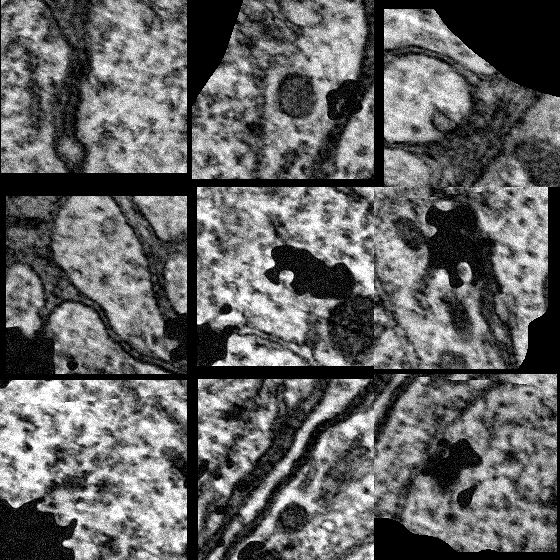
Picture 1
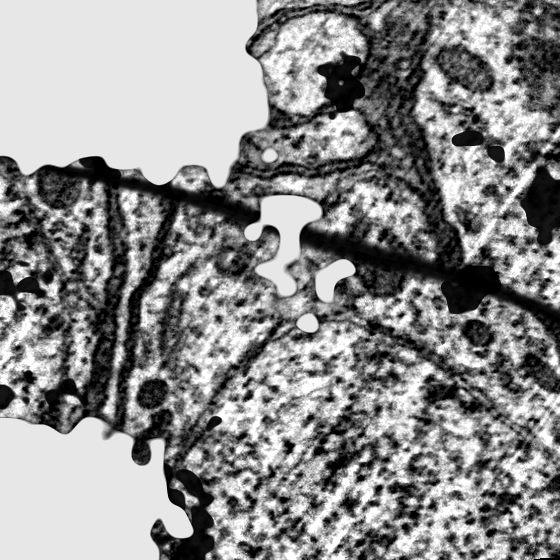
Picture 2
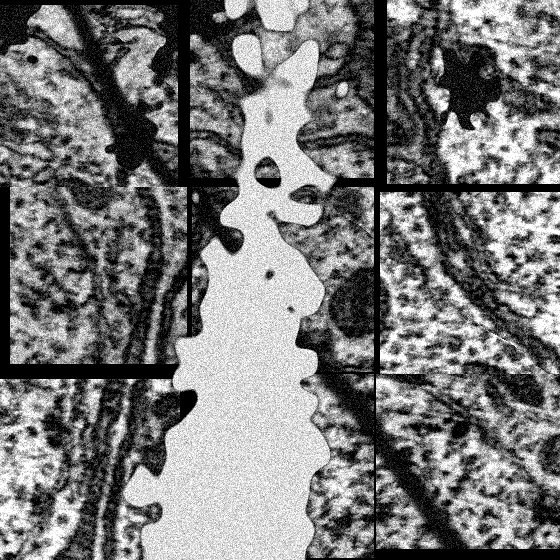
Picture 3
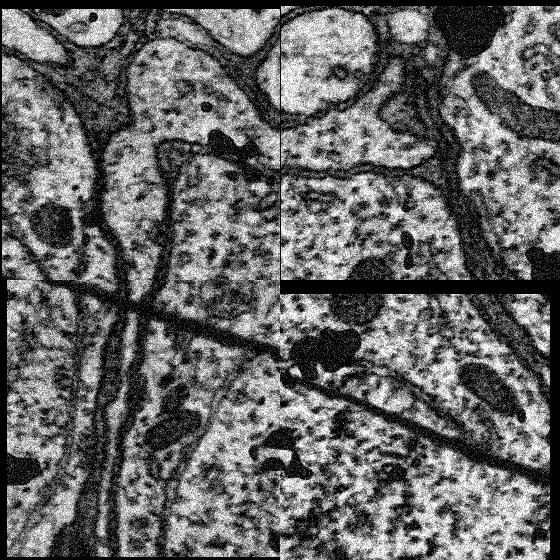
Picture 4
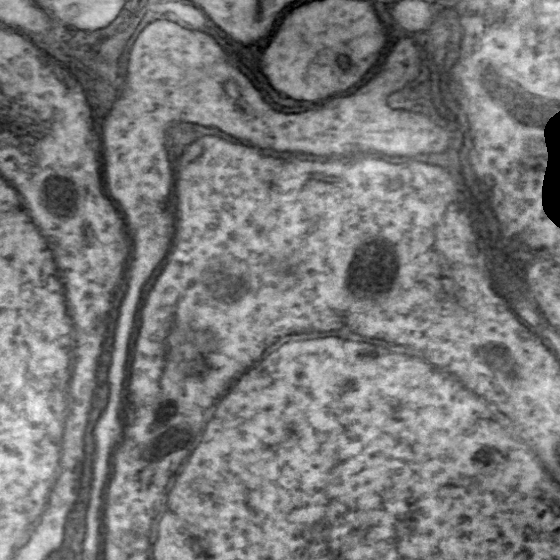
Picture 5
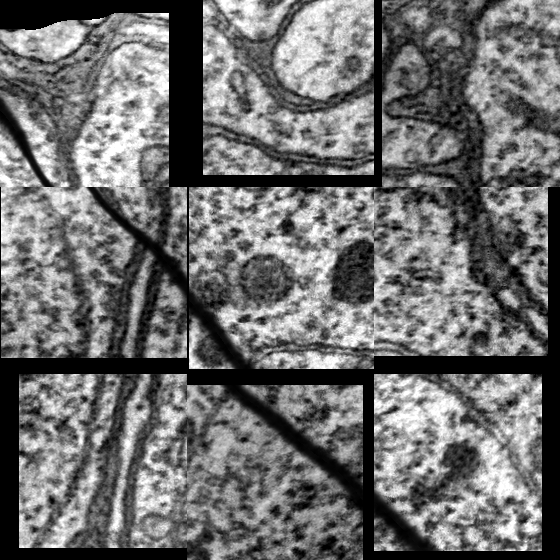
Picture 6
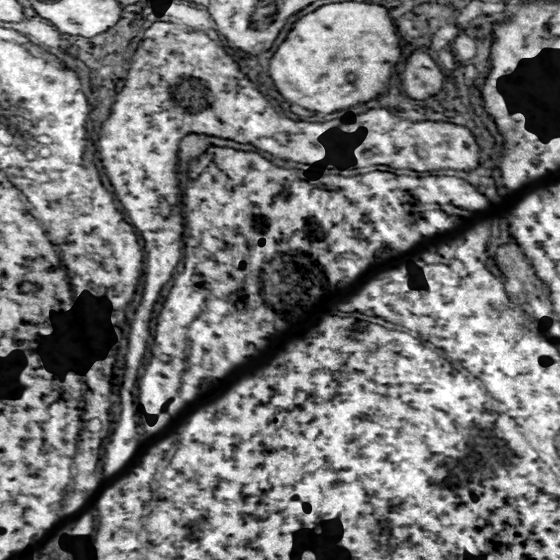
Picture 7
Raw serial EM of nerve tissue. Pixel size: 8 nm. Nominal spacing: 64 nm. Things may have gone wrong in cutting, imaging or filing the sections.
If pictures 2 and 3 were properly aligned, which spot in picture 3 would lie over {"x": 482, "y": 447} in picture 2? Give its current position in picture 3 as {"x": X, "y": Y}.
{"x": 463, "y": 474}

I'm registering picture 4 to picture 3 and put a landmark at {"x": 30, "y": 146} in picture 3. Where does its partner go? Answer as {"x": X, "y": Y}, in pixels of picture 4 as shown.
{"x": 9, "y": 172}

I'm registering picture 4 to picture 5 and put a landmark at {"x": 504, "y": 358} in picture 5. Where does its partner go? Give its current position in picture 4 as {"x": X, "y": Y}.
{"x": 490, "y": 382}

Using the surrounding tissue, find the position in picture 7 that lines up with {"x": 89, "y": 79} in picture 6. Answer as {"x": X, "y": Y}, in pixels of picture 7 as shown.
{"x": 126, "y": 58}

